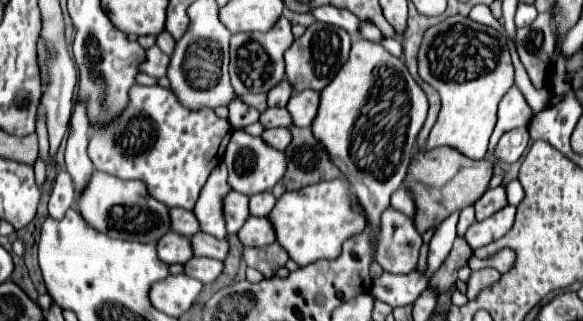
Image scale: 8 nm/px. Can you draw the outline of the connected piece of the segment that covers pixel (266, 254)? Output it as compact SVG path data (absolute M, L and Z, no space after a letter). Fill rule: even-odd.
M271 243L261 249L245 249L243 259L247 267L257 269L259 273L263 273L263 277L275 277L275 271L279 267L285 267L285 263L289 261L289 253L279 243Z

